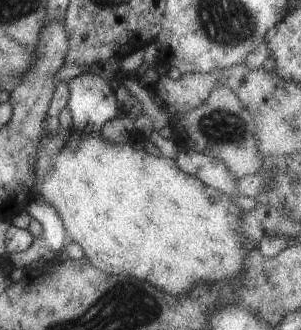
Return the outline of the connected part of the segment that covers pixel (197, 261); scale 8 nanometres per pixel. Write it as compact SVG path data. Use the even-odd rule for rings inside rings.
M60 127L54 135L42 132L40 138L40 150L42 154L35 159L33 165L33 192L34 196L38 196L43 202L54 208L58 214L61 224L63 225L65 234L70 242L74 242L80 246L85 257L91 266L97 270L107 273L108 275L128 275L135 277L140 281L148 282L151 286L173 295L180 297L190 292L196 283L220 281L239 277L243 265L242 258L245 257L248 250L245 248L245 243L237 236L237 225L241 219L241 209L238 209L230 200L229 196L215 190L214 188L205 186L196 176L184 173L173 162L172 159L166 159L156 155L153 150L144 147L145 140L136 140L132 142L125 141L124 143L110 143L98 135L86 135L80 133L76 138L76 132L72 127Z

